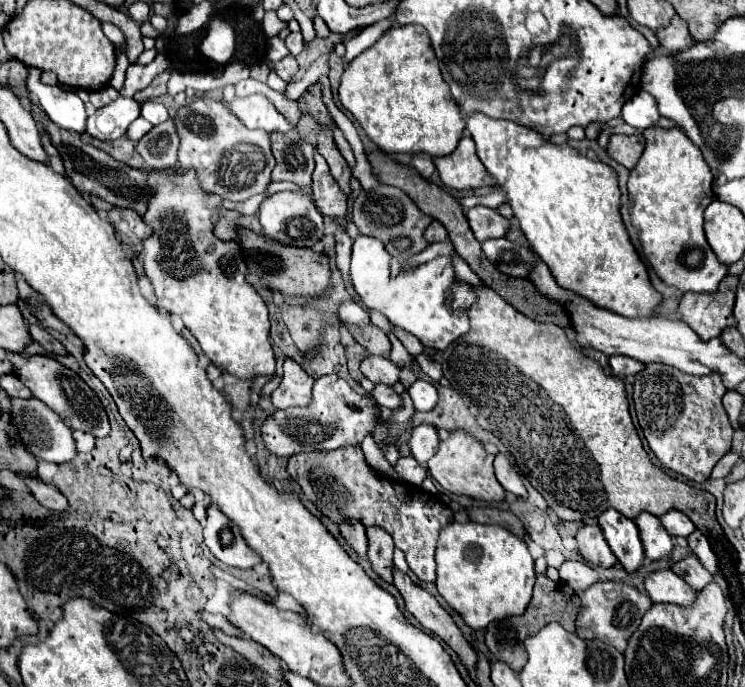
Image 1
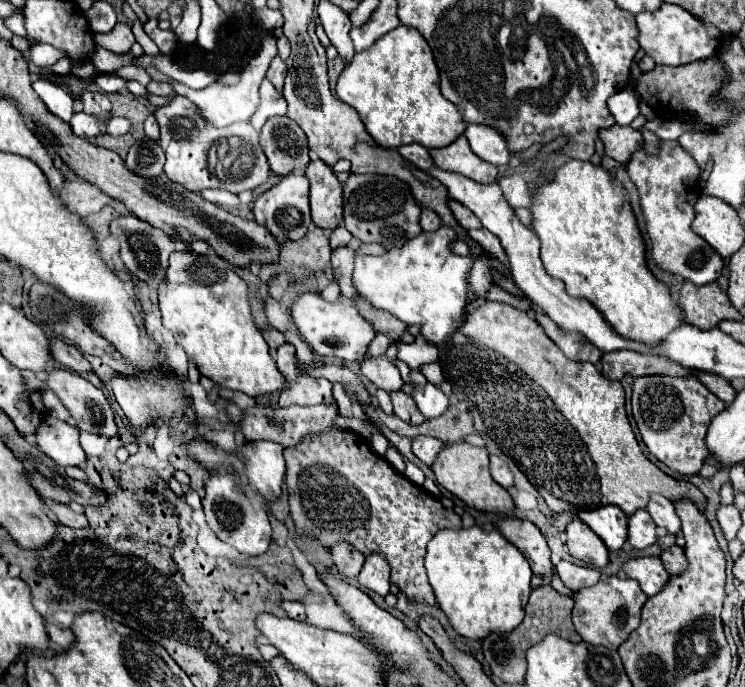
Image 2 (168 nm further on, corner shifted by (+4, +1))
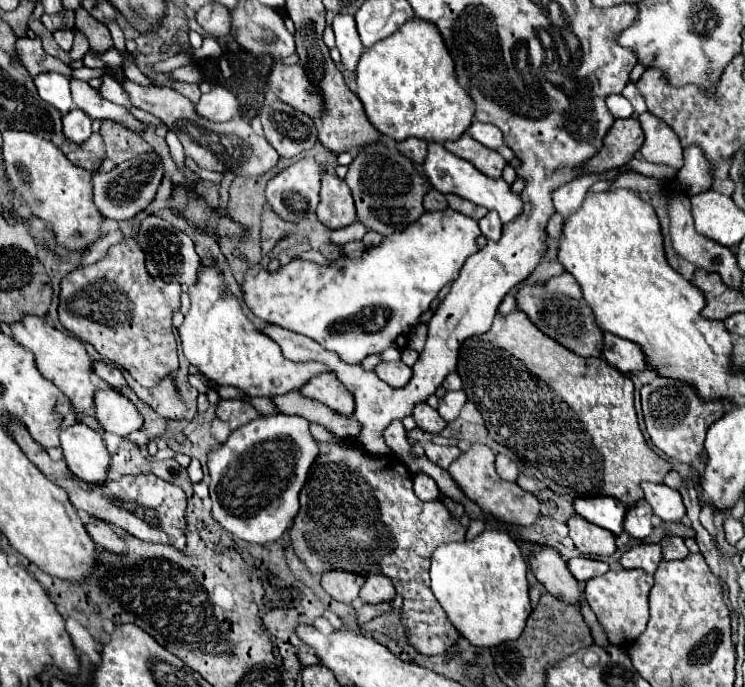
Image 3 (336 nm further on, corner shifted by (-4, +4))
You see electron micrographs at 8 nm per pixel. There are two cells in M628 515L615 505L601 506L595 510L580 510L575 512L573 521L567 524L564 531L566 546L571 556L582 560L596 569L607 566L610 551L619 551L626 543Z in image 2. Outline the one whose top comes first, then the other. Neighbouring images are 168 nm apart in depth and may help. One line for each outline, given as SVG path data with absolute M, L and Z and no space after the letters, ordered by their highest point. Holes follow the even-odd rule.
M615 505L580 510L575 512L575 518L590 526L609 551L619 551L626 543L628 515Z
M574 518L567 524L564 531L566 535L566 546L571 556L582 560L596 569L607 566L610 560L610 551L605 543L590 526L584 524L581 519Z

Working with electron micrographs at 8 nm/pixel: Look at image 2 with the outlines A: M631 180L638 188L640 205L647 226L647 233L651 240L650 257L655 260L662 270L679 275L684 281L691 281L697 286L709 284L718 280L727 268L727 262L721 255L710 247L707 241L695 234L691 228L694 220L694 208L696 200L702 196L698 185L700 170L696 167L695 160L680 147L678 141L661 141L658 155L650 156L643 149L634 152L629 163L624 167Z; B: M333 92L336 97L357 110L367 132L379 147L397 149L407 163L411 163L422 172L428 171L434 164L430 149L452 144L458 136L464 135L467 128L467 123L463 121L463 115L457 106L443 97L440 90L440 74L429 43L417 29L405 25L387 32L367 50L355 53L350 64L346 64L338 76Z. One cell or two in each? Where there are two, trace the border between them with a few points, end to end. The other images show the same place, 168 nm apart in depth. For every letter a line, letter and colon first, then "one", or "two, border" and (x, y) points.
A: one
B: two, border (397, 149), (403, 144), (413, 142), (429, 149)

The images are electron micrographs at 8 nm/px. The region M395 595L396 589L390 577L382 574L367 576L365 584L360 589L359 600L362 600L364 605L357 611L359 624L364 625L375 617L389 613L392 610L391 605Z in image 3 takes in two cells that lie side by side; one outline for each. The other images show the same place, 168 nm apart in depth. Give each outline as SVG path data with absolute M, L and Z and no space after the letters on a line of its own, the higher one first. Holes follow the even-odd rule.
M370 574L360 589L359 600L365 604L380 604L393 600L395 595L396 589L392 585L390 577L382 576L382 574Z
M392 600L388 602L381 602L380 604L365 604L362 608L357 611L357 620L360 625L364 625L364 623L368 621L372 621L373 618L379 617L384 613L389 613L392 610Z

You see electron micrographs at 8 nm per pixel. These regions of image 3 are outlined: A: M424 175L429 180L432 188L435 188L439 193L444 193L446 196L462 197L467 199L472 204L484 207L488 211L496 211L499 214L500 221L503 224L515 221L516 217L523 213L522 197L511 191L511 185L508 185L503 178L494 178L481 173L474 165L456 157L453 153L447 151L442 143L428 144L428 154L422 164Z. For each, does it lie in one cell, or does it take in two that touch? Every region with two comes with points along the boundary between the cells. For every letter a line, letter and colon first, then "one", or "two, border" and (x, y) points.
A: one

